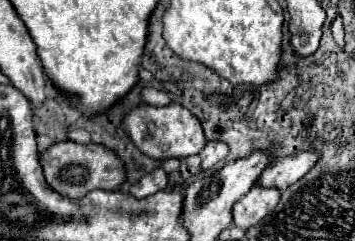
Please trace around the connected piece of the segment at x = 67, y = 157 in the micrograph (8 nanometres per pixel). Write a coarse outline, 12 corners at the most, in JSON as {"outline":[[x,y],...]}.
{"outline":[[95,143],[41,153],[49,187],[69,199],[115,191],[123,163]]}

